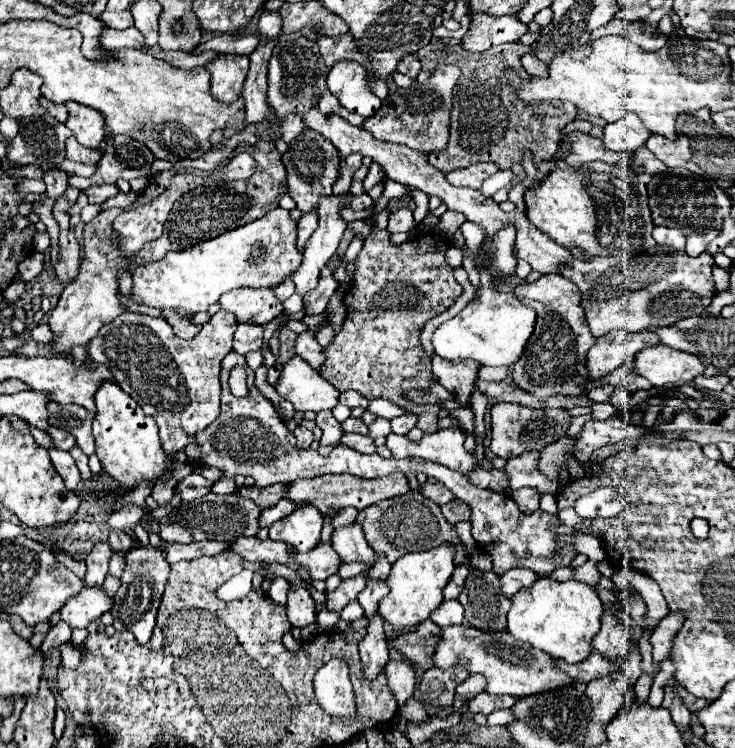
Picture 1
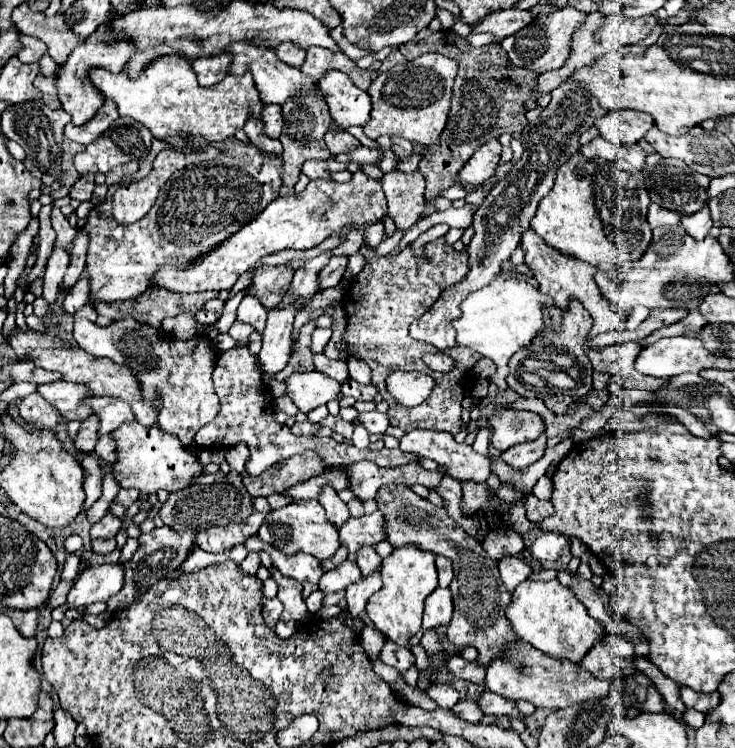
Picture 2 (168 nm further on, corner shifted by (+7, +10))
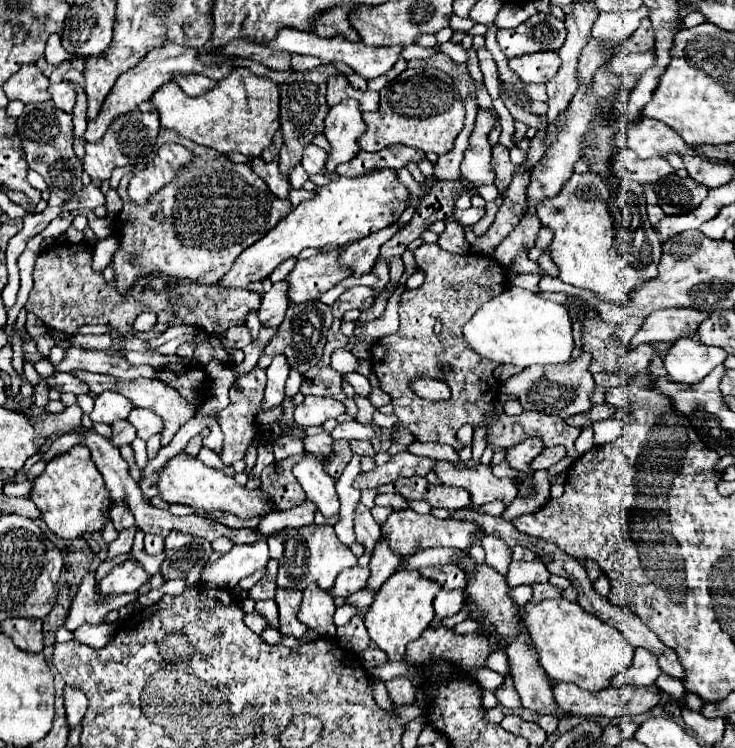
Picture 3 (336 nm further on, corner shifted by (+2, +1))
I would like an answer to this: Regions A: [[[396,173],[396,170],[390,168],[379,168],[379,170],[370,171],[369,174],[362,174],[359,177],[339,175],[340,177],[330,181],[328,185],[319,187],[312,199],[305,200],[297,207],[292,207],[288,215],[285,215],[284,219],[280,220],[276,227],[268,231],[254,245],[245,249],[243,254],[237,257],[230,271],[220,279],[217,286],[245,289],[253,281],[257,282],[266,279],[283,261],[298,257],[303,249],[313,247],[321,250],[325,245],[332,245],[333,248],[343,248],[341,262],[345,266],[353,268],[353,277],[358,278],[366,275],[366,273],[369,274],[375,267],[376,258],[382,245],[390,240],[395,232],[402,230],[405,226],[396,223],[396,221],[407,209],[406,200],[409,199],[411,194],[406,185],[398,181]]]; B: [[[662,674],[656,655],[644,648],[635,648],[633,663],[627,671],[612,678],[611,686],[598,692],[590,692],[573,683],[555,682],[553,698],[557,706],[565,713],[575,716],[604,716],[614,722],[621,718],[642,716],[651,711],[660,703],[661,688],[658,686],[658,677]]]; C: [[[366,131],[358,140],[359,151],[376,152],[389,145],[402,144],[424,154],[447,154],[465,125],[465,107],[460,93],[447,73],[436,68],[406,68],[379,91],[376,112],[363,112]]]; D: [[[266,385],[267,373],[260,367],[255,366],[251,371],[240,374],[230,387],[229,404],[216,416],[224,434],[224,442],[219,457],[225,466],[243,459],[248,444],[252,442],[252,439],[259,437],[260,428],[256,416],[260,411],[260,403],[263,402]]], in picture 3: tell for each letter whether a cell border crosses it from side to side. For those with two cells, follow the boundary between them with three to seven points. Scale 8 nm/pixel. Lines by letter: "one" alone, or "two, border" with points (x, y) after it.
A: two, border (395, 223), (389, 224), (359, 240), (355, 240), (343, 248)
B: two, border (657, 683), (646, 685), (627, 683), (618, 687), (611, 686)
C: one
D: one

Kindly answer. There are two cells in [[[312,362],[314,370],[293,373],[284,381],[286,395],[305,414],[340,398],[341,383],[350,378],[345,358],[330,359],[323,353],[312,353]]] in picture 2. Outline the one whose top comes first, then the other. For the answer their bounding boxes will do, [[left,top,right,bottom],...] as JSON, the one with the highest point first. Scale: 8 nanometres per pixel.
[[312,353,350,383],[284,370,341,414]]

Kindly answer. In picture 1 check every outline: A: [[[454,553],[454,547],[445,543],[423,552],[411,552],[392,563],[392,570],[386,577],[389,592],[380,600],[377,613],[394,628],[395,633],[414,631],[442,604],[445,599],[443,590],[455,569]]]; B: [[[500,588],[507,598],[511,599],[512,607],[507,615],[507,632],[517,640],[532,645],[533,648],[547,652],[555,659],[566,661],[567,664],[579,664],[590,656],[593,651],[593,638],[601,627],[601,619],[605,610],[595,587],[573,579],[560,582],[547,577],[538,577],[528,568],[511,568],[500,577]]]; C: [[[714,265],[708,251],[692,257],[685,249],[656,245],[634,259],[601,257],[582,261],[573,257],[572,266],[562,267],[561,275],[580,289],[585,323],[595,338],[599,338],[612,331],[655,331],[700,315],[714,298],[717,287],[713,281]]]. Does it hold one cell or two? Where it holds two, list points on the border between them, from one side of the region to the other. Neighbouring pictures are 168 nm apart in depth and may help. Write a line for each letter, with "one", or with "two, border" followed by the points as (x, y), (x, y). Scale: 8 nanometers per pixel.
A: one
B: two, border (539, 577), (530, 587), (517, 591), (510, 598)
C: one

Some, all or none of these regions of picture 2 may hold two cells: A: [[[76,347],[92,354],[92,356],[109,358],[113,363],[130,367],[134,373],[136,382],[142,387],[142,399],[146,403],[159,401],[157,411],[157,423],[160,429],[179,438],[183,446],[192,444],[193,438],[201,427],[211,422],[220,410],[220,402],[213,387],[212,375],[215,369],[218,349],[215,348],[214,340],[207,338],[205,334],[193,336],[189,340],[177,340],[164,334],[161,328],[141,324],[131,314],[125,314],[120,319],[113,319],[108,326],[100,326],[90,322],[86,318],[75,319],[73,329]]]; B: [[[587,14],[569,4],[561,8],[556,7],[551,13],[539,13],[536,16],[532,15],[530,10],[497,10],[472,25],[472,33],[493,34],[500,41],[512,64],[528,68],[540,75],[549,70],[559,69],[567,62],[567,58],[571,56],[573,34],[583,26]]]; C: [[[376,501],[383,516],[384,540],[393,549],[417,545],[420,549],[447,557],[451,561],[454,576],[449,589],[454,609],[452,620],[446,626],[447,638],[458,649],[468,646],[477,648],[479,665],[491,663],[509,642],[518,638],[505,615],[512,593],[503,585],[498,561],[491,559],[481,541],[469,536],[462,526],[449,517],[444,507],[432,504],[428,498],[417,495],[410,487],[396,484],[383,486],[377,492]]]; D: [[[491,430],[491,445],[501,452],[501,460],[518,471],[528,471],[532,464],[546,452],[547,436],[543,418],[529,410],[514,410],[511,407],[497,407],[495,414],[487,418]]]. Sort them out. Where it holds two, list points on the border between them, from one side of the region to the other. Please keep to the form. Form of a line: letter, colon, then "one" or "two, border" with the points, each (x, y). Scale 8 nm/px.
A: one
B: two, border (535, 16), (527, 25), (499, 40)
C: one
D: two, border (543, 433), (534, 439), (513, 445), (501, 453)

